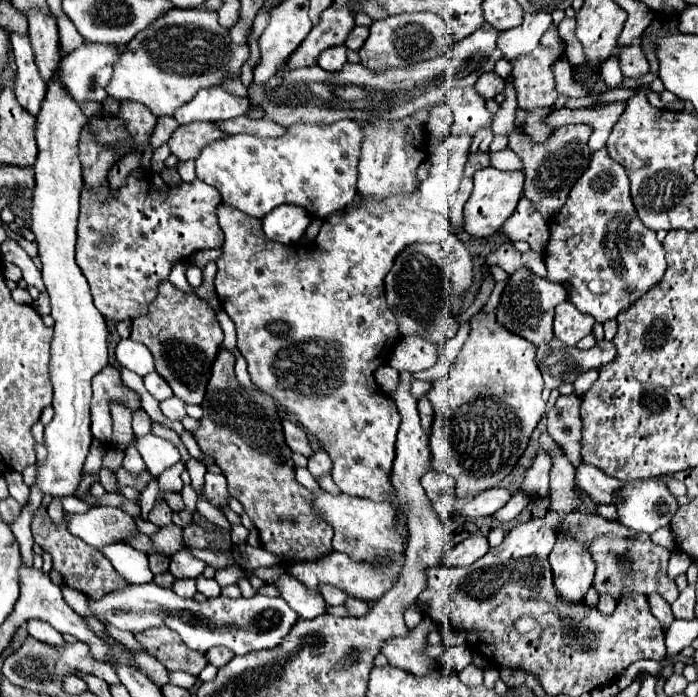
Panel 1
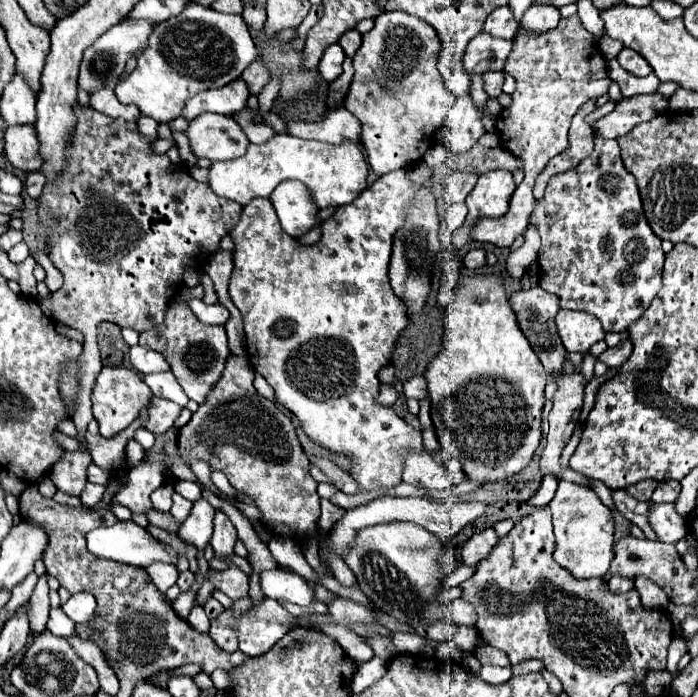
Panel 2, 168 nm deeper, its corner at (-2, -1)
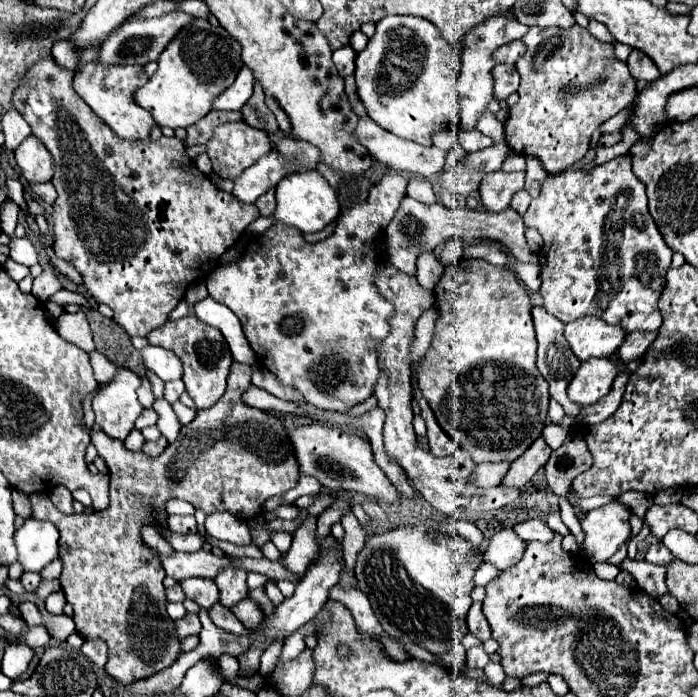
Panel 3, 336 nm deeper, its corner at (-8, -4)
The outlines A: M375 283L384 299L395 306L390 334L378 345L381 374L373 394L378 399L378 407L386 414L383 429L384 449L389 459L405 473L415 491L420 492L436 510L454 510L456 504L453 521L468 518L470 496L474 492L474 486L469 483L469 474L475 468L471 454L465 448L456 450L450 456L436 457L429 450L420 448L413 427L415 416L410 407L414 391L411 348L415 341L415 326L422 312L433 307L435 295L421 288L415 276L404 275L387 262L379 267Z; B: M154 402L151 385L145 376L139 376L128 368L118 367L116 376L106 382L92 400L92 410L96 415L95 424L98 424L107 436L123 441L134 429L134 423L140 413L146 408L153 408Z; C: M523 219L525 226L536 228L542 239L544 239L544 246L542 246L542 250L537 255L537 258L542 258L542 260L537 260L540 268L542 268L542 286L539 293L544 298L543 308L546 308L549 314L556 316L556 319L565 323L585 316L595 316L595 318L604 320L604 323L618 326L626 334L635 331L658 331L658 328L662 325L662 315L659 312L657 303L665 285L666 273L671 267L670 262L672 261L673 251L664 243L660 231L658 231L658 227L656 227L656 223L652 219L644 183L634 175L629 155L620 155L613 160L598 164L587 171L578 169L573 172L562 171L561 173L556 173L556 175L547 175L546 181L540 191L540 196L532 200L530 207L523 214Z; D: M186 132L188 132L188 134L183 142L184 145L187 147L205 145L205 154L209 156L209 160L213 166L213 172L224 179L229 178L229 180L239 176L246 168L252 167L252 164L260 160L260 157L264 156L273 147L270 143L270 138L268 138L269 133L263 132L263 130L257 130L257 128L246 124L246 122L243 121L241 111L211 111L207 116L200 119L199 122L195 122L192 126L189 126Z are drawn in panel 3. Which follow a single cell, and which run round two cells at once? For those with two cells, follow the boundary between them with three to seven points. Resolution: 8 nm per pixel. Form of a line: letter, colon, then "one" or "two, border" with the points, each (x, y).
A: one
B: two, border (141, 376), (141, 383), (136, 390), (136, 396), (144, 408)
C: one
D: two, border (242, 121), (235, 120), (218, 123), (212, 129), (211, 135), (204, 144)

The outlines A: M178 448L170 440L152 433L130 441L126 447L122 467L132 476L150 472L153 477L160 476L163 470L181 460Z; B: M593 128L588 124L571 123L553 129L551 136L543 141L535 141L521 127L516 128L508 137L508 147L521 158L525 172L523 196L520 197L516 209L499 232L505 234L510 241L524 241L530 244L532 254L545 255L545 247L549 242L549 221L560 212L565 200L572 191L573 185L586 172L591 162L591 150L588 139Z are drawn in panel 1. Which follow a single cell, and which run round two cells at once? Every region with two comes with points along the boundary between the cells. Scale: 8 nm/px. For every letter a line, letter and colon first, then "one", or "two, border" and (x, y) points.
A: two, border (136, 439), (137, 451), (147, 470)
B: two, border (523, 194), (530, 204), (548, 221)

